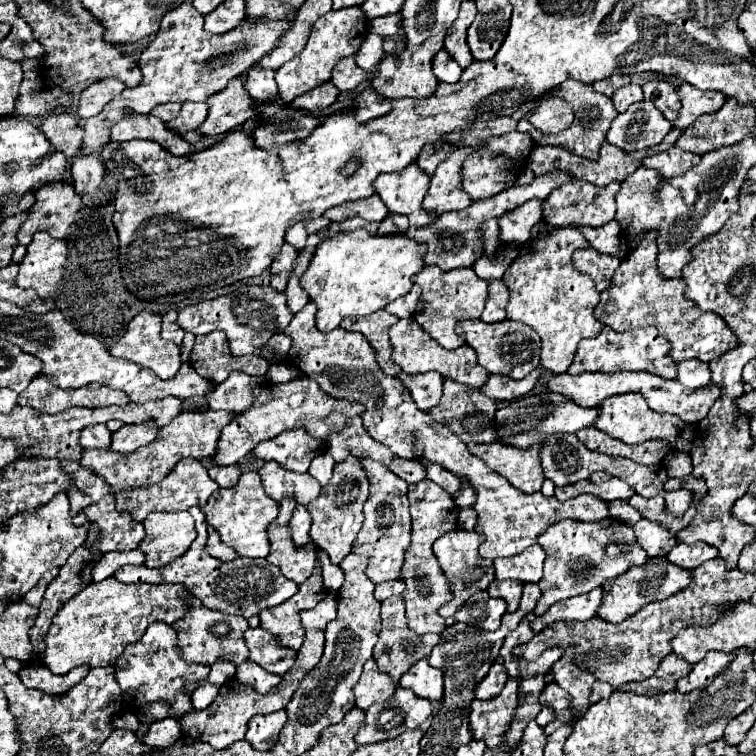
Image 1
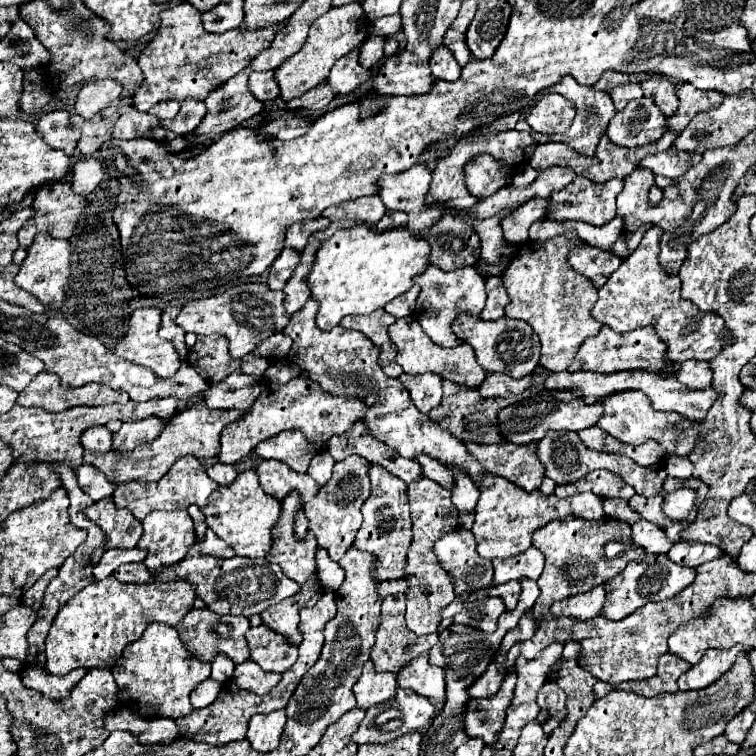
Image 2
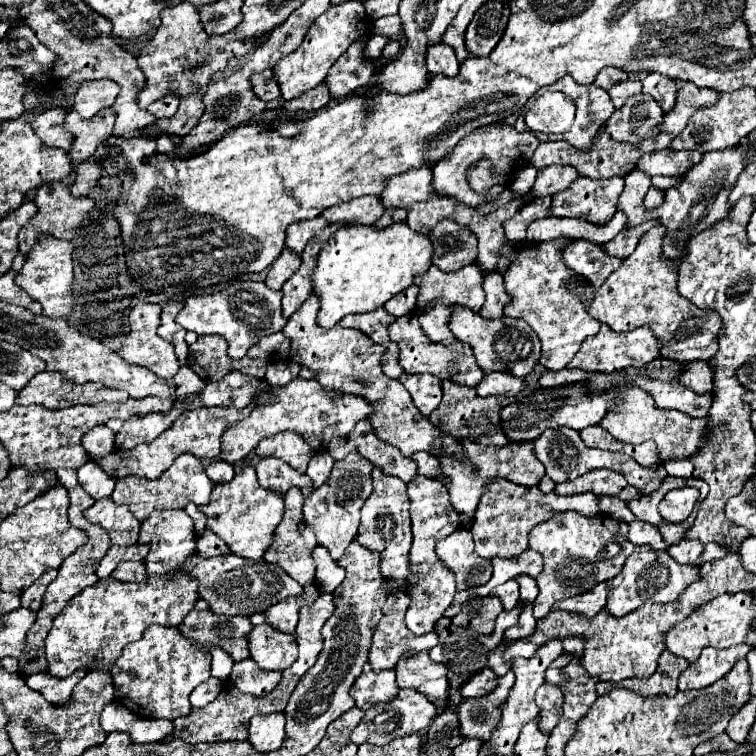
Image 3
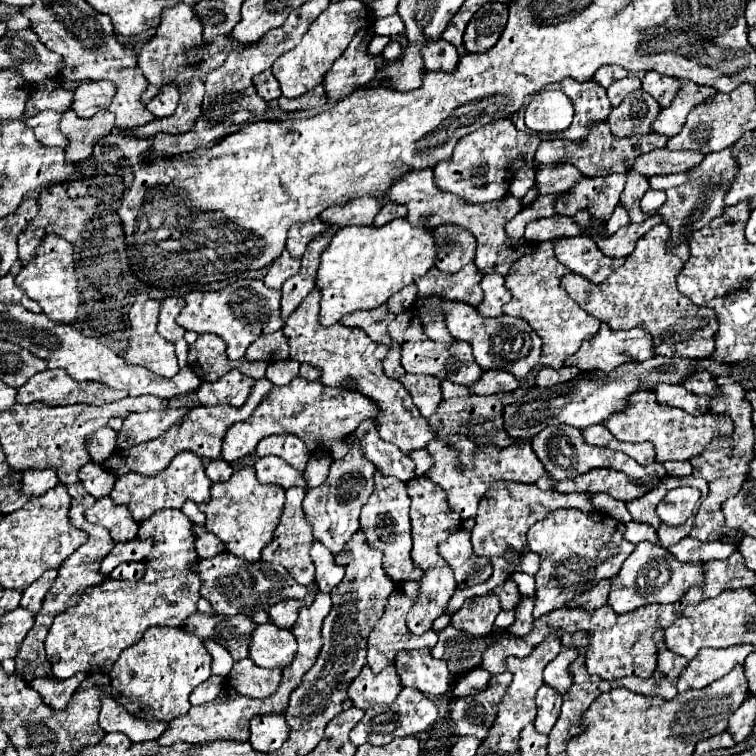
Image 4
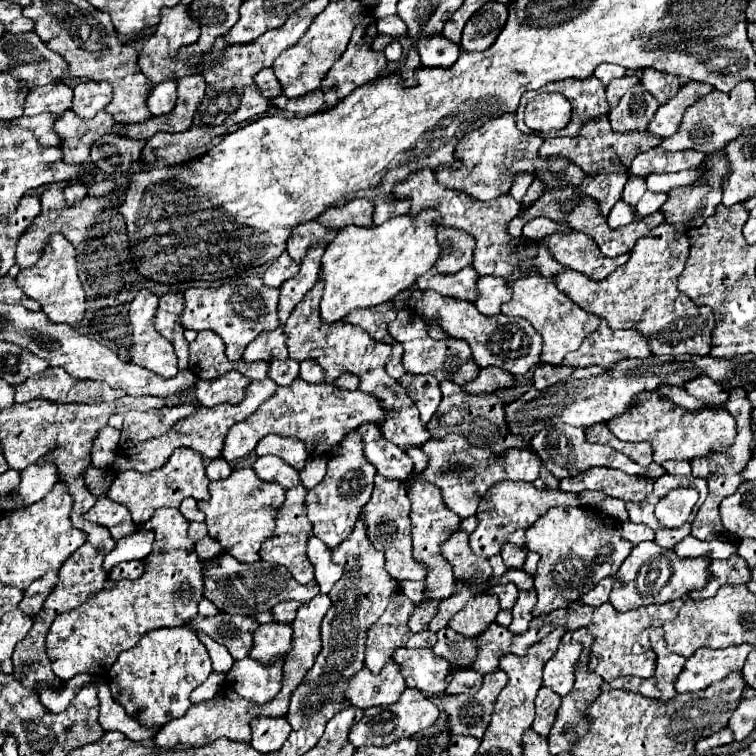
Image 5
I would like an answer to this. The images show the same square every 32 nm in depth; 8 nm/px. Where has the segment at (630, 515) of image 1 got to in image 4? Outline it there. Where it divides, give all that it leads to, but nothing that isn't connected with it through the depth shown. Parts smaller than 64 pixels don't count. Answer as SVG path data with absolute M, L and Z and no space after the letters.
M594 494L594 496L592 496L592 502L596 504L596 510L598 510L598 512L604 512L604 514L608 514L608 516L620 520L620 522L630 522L630 520L632 520L626 504L620 502L620 500L616 500L616 498L612 498L612 496Z

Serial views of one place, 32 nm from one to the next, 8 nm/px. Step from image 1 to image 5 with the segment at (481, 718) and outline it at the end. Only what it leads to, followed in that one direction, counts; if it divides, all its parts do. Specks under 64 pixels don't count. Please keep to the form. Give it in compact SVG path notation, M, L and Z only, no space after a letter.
M494 672L486 674L484 684L476 692L466 692L460 696L440 696L452 734L468 734L474 738L482 738L490 724L496 698L506 686L506 682L506 672Z

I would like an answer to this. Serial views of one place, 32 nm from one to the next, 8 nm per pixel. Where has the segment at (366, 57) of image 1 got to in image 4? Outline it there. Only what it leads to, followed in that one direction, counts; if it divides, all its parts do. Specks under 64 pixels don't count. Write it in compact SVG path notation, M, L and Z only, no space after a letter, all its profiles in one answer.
M374 36L372 42L368 44L368 54L372 54L372 56L380 56L382 50L384 50L384 46L386 46L388 42L390 42L388 36Z

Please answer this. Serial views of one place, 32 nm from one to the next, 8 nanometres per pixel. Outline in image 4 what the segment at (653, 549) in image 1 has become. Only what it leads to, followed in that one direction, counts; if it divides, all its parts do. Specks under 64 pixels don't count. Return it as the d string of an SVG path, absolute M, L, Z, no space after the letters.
M628 522L626 524L626 540L630 540L632 544L652 542L652 544L660 546L656 530L650 524L642 524L642 522Z

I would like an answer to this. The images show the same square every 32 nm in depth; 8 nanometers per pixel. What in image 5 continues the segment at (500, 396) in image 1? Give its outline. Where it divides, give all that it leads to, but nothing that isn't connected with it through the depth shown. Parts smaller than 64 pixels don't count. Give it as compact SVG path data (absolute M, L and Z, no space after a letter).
M482 368L480 376L472 384L466 384L464 390L472 394L492 394L512 386L516 386L516 380L510 372L504 372L502 368Z

